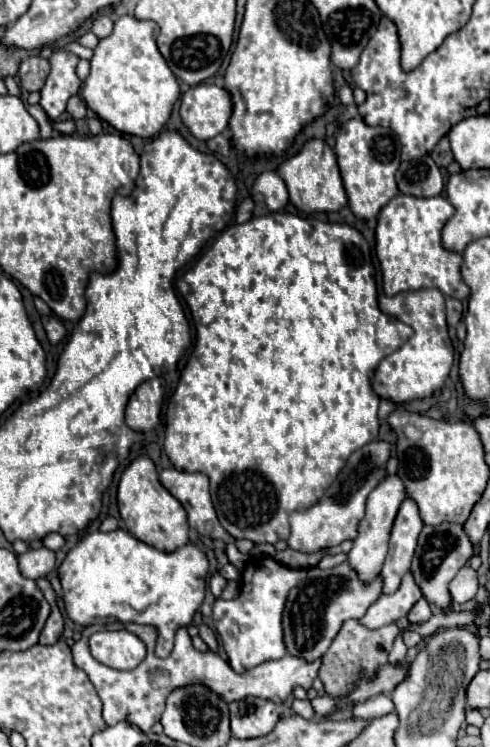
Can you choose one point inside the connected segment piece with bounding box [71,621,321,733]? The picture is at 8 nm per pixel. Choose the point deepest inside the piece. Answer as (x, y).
(138, 696)

